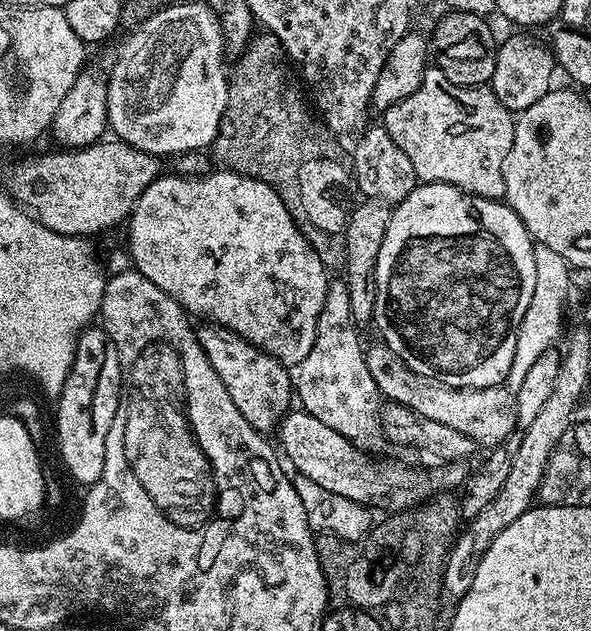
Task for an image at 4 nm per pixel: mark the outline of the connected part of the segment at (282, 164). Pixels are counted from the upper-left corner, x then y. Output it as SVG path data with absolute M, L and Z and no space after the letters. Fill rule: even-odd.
M252 34L247 41L247 48L234 62L235 68L232 66L229 71L227 108L215 142L209 148L210 154L213 159L215 154L215 159L219 162L216 164L220 168L236 171L238 175L253 177L257 181L265 181L265 185L272 187L289 209L305 241L309 241L317 257L321 257L323 266L328 269L342 268L346 264L343 231L347 228L349 211L335 200L335 190L352 182L351 151L339 144L342 142L335 132L330 131L313 110L296 68L287 58L287 51L275 35Z

